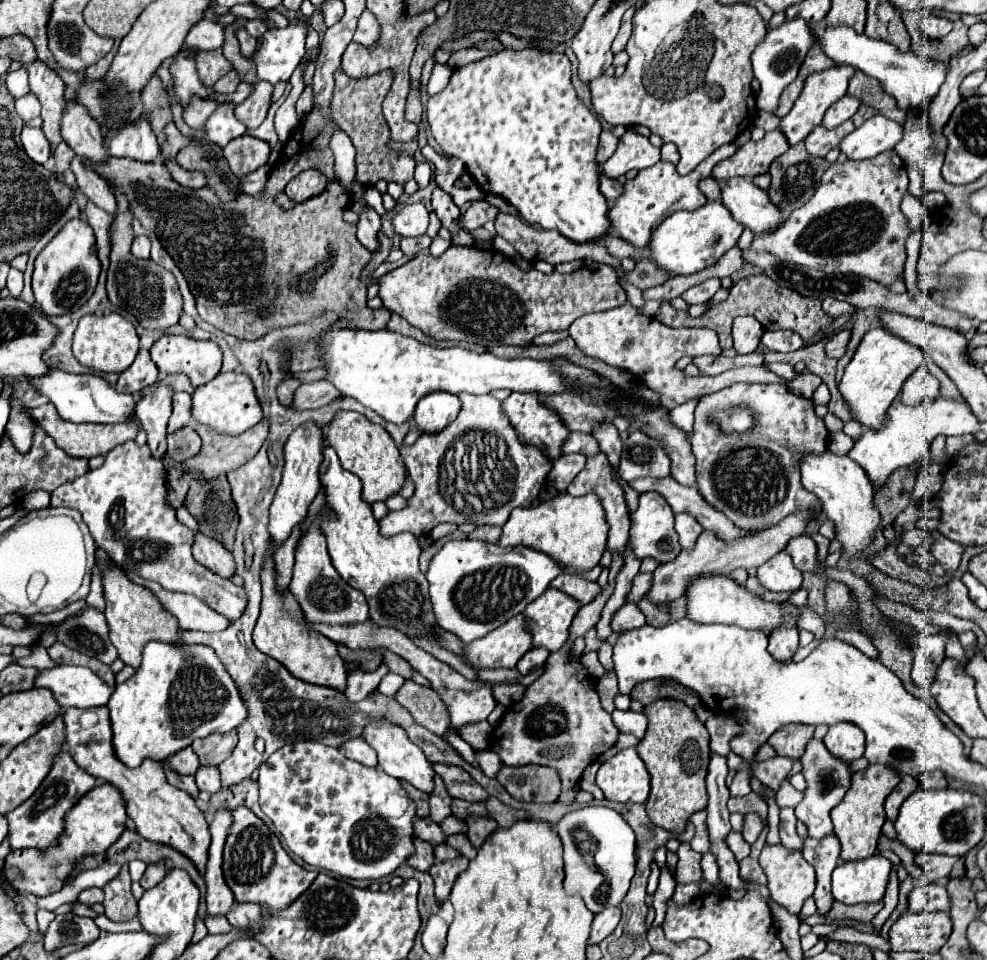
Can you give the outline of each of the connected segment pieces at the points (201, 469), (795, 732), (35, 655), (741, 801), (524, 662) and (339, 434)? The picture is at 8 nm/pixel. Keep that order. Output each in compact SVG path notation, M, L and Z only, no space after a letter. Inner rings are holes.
M259 421L255 427L247 429L245 433L241 435L221 435L221 433L215 433L213 429L207 429L207 427L197 427L197 433L201 435L203 439L203 445L201 445L201 451L199 455L195 455L195 459L187 459L183 463L183 467L189 471L189 473L197 473L197 475L203 475L205 479L213 479L221 473L229 473L231 469L237 469L239 465L247 463L251 457L255 457L255 453L261 449L265 437L267 437L267 431L269 431L269 425L267 421Z
M789 723L787 727L781 727L779 731L775 731L775 735L771 735L769 745L779 755L799 759L803 755L803 751L805 751L805 743L813 737L813 731L815 731L815 727L811 727L811 725Z
M33 646L31 655L16 660L16 663L23 667L35 667L38 669L50 669L57 665L48 655L47 649L43 646Z
M749 793L747 797L731 797L727 807L731 813L757 813L763 821L767 819L767 803L757 793Z
M533 647L533 649L529 649L529 651L519 659L517 671L519 671L521 675L527 675L527 673L531 673L531 671L535 671L535 669L541 669L541 667L545 665L547 657L549 657L549 651L547 651L547 649L543 649L543 647Z
M339 411L327 431L327 445L331 445L337 451L341 467L361 479L363 499L367 503L385 501L389 495L399 493L405 479L405 465L399 447L381 425L371 423L357 411Z

